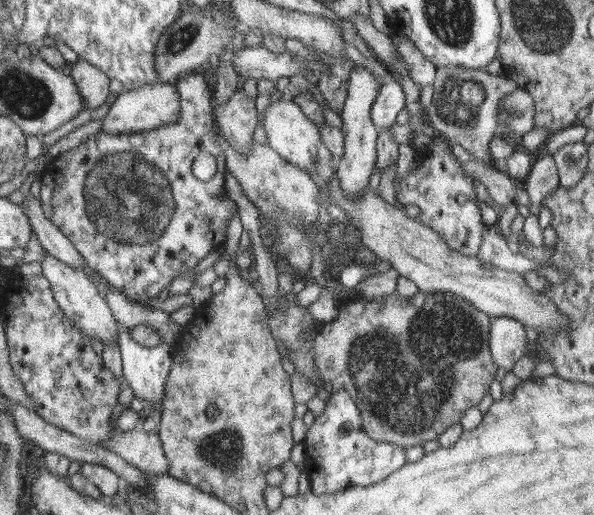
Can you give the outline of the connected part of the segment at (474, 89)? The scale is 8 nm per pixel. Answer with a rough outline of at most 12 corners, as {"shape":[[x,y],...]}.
{"shape":[[436,67],[428,122],[496,167],[500,99],[518,86],[485,69]]}

